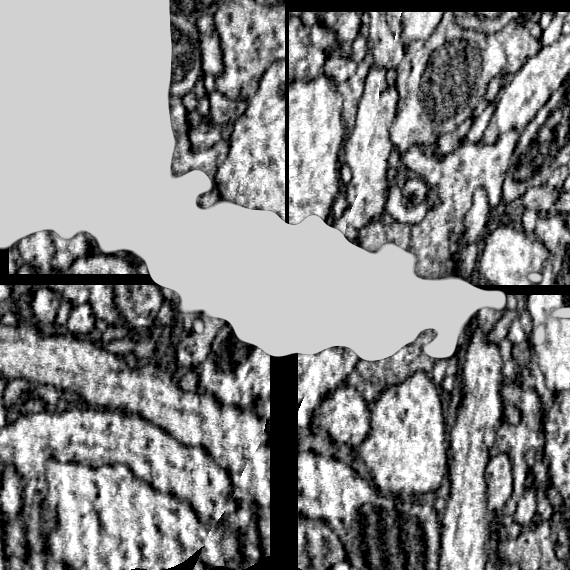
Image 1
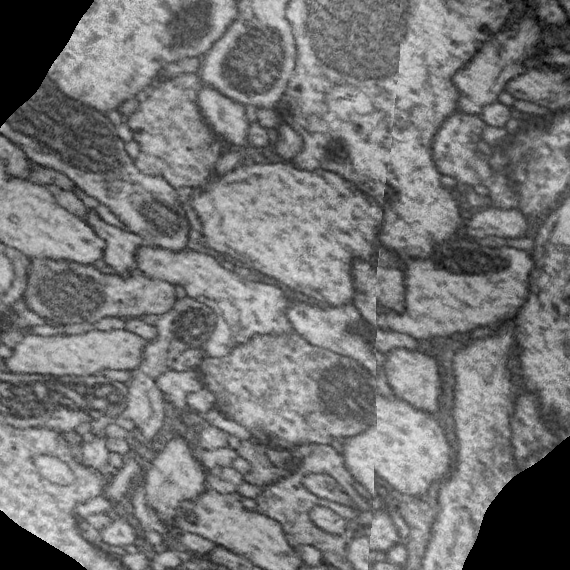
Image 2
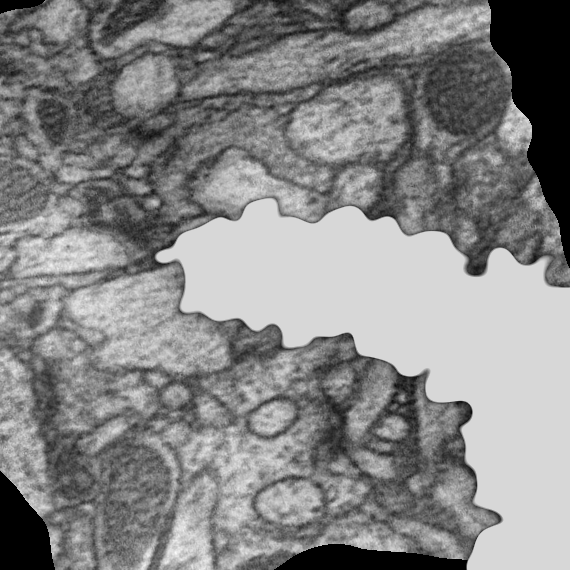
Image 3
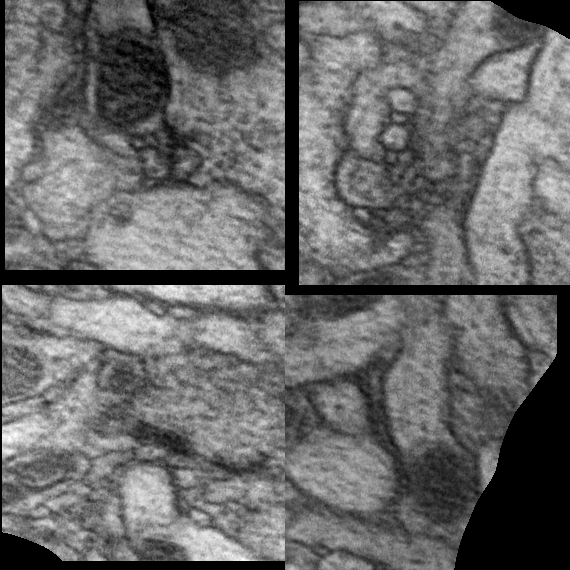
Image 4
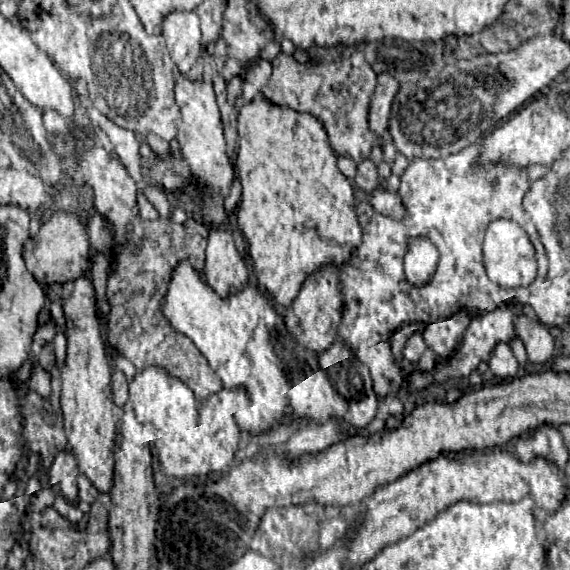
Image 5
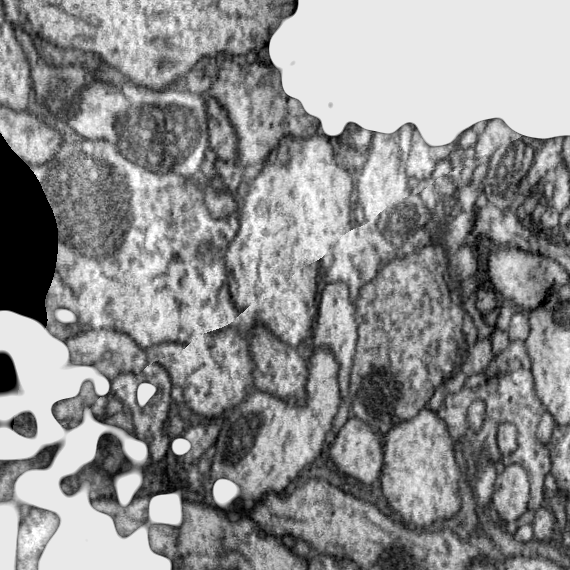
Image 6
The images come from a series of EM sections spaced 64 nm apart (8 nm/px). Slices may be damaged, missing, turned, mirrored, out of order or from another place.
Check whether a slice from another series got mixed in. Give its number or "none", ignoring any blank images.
none

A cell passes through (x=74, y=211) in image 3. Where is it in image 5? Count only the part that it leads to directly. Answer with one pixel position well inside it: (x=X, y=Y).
(x=162, y=149)

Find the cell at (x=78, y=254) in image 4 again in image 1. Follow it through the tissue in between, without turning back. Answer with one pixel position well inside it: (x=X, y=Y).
(x=341, y=69)

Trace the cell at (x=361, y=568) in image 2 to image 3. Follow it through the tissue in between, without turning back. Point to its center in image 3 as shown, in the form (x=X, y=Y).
(x=364, y=17)

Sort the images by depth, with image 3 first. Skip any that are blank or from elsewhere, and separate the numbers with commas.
3, 5, 1, 4, 6, 2

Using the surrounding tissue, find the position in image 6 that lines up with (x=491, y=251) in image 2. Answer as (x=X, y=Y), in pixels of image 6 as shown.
(x=214, y=464)

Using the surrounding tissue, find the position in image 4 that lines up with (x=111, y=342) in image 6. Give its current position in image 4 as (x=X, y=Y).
(x=353, y=111)

